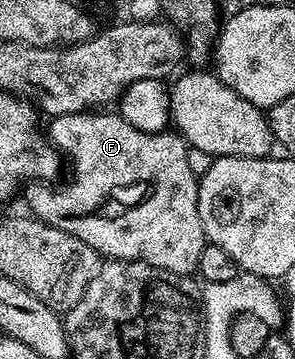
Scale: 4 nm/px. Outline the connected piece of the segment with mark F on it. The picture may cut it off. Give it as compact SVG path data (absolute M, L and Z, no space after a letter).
M80 111L79 113L71 113L70 115L59 115L52 120L53 123L47 127L47 138L58 152L73 166L73 172L69 175L66 183L58 182L56 185L50 185L45 181L33 181L24 188L25 203L28 214L35 219L42 219L47 225L51 225L55 229L63 229L67 233L71 233L71 237L79 237L79 241L83 241L87 245L91 245L91 249L95 249L97 254L110 259L126 259L127 261L143 261L147 265L155 265L159 269L167 269L167 273L179 273L180 275L192 276L196 272L199 265L199 253L203 253L207 238L203 227L203 221L200 220L199 213L199 193L198 180L199 177L191 171L187 165L187 153L189 147L180 134L174 133L172 130L166 129L156 131L155 133L143 133L143 129L135 129L135 125L131 125L120 114L101 115L105 113L90 113L88 111Z

